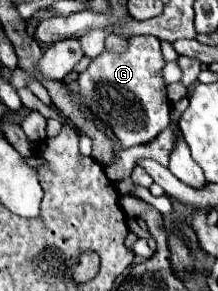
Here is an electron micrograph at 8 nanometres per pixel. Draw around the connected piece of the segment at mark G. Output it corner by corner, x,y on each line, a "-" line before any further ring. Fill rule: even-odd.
132,36
124,52
104,50
78,76
82,106
92,110
96,120
114,132
120,148
148,144
170,124
170,100
162,78
164,64
158,38

